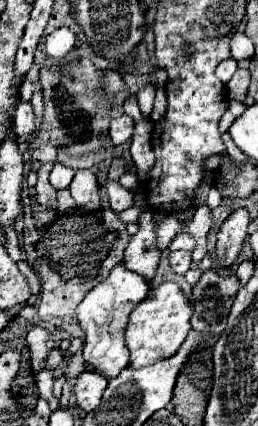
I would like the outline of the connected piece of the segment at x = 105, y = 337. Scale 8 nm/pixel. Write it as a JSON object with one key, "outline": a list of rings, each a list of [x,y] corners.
{"outline":[[[119,263],[107,281],[99,283],[95,289],[87,293],[87,297],[77,307],[77,321],[81,329],[85,331],[85,347],[83,347],[83,359],[85,365],[91,367],[91,371],[113,379],[117,377],[127,365],[129,365],[129,349],[125,345],[125,327],[129,321],[131,311],[137,303],[143,301],[149,293],[149,283],[143,281],[139,275],[125,269],[123,263]]]}

